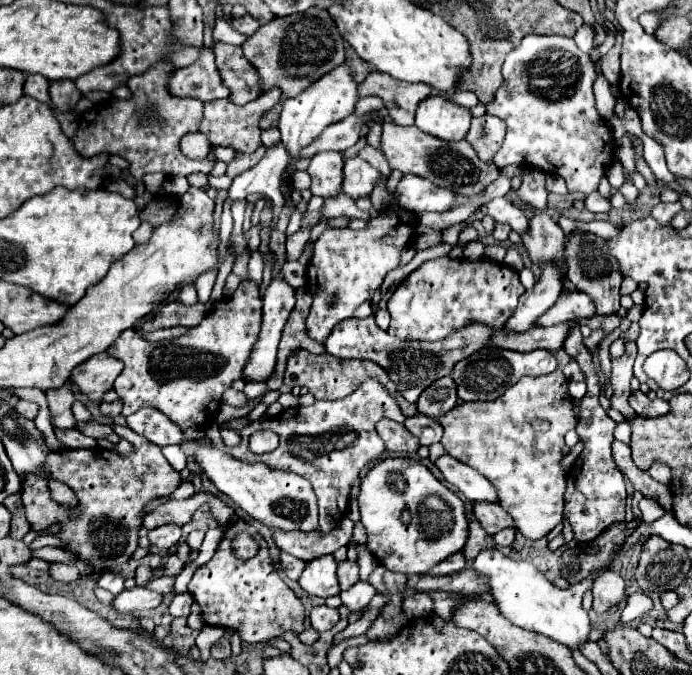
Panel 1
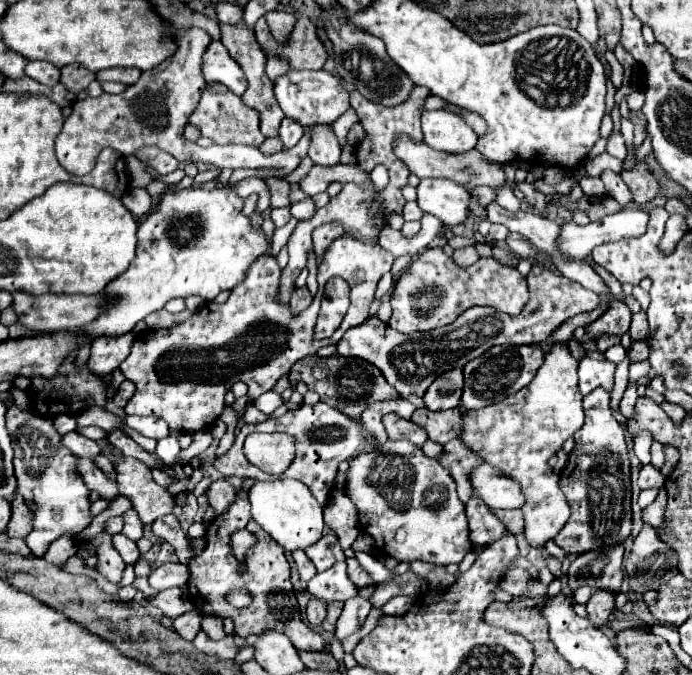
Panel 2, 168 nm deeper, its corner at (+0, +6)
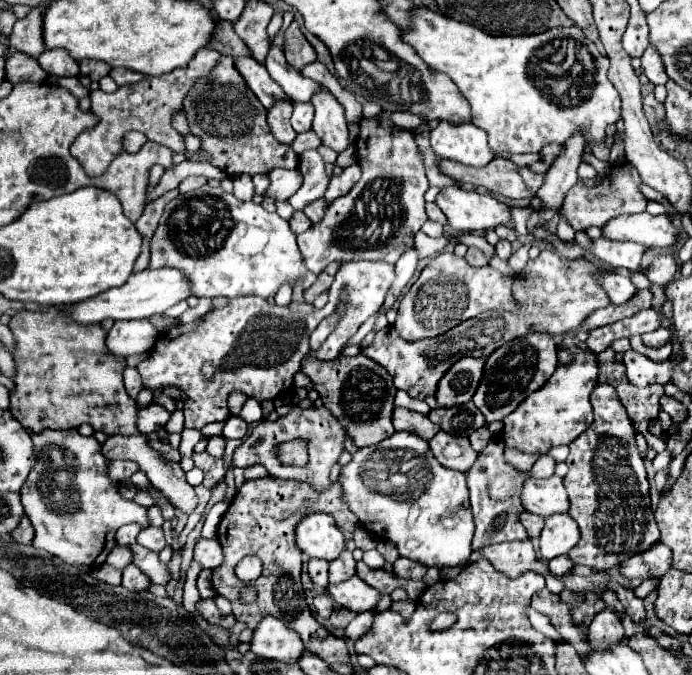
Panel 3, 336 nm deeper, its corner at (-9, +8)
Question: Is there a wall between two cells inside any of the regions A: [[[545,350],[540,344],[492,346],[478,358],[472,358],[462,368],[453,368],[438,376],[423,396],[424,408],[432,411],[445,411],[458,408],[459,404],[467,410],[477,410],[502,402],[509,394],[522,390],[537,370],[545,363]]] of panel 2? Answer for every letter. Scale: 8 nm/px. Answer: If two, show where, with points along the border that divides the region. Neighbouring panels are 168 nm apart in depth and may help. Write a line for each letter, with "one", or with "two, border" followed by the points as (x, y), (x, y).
A: two, border (462, 368), (463, 387), (459, 399), (460, 403)

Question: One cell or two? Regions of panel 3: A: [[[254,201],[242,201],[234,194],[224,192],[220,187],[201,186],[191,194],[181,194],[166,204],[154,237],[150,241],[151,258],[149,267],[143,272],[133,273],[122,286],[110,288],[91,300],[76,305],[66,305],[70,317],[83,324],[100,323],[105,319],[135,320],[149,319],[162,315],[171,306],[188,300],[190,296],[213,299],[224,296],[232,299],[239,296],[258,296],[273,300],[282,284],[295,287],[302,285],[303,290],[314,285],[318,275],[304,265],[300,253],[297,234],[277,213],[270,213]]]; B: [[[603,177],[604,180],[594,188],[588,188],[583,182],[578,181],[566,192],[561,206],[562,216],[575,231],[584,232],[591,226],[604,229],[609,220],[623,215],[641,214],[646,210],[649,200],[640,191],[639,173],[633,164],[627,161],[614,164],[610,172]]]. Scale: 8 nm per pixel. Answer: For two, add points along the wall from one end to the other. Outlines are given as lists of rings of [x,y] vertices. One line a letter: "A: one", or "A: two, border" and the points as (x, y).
A: two, border (148, 267), (170, 266), (179, 269), (188, 279), (189, 287), (193, 293)
B: one

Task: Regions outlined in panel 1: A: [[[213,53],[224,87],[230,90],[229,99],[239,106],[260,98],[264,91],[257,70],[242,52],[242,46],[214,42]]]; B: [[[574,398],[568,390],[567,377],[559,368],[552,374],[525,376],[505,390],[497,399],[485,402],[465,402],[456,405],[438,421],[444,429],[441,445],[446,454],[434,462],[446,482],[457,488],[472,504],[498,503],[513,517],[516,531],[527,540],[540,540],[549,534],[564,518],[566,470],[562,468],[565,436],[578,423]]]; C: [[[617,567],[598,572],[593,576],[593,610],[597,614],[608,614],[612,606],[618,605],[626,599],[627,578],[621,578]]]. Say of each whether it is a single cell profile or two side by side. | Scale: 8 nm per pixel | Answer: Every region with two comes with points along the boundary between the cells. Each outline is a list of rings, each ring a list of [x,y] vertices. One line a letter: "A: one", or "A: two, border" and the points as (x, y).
A: one
B: two, border (446, 453), (476, 469), (496, 489), (498, 502)
C: one

